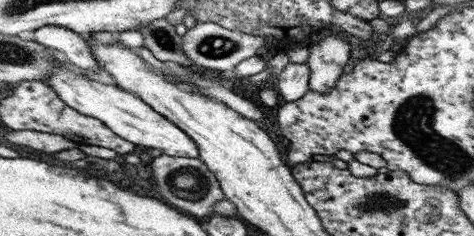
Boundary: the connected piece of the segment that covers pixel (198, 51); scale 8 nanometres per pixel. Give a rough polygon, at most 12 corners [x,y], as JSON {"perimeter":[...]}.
{"perimeter":[[213,22],[180,37],[197,68],[224,77],[254,56],[262,42]]}

